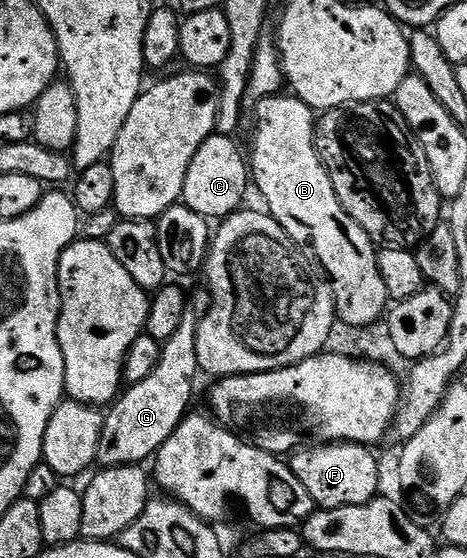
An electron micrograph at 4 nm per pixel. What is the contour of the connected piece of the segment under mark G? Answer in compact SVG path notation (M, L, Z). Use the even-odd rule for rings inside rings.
M201 286L194 296L192 293L186 299L183 322L179 322L179 330L175 330L175 334L171 334L171 338L162 343L159 366L155 366L155 371L143 382L128 385L104 413L105 425L99 438L101 468L144 465L144 460L152 461L163 442L167 442L167 438L175 434L175 430L190 411L193 387L196 386L197 376L201 372L197 335L201 318L208 308L209 289Z

